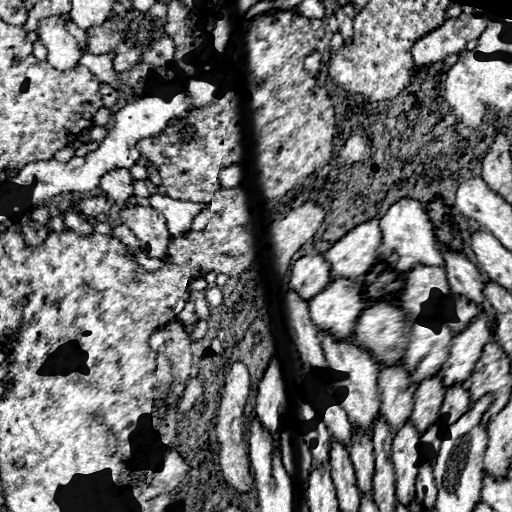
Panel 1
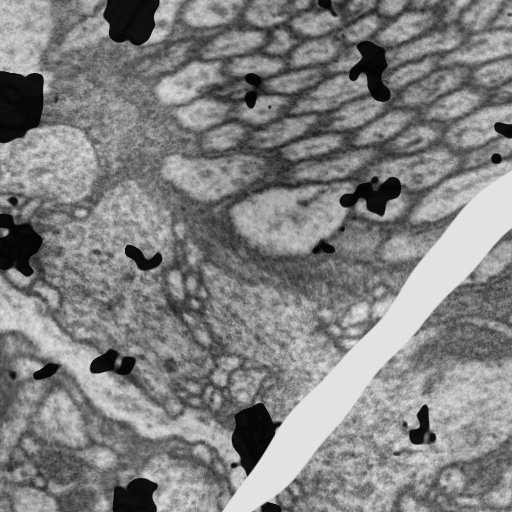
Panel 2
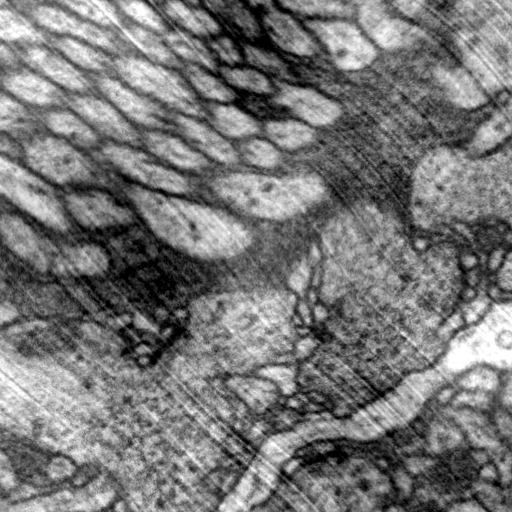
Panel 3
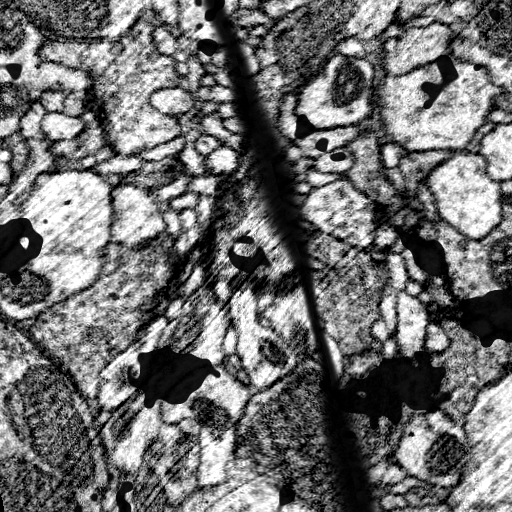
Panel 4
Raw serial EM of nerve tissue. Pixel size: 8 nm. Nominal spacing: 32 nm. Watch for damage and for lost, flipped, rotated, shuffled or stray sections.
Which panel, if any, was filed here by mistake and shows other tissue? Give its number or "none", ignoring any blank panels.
4

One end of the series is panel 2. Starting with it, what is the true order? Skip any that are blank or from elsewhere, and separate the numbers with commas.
2, 3, 1

